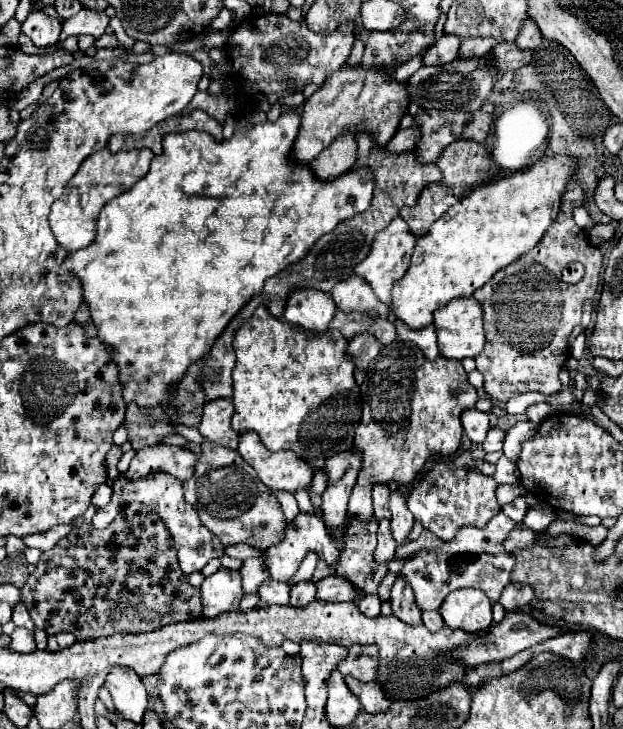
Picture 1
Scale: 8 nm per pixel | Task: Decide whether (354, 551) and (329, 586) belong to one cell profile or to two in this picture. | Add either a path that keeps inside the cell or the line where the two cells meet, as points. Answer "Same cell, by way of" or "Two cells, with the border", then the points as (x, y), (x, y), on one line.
Two cells, with the border (336, 574), (342, 577), (346, 577), (348, 581), (351, 581), (351, 584), (355, 585), (355, 588), (359, 589), (359, 592), (363, 593), (363, 595)

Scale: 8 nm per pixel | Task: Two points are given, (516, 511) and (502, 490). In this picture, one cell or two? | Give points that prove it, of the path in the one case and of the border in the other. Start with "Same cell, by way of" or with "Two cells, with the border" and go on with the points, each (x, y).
Two cells, with the border (501, 508), (504, 505), (507, 505), (508, 503), (514, 501), (514, 499), (517, 499), (520, 495), (526, 494)

